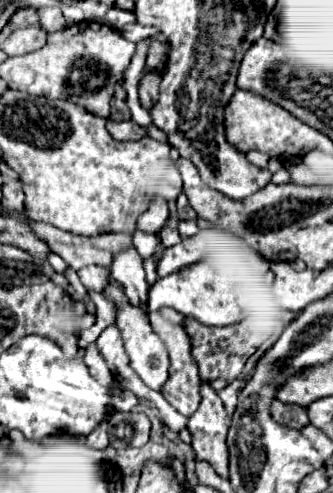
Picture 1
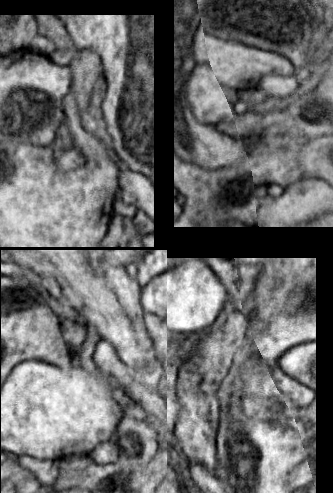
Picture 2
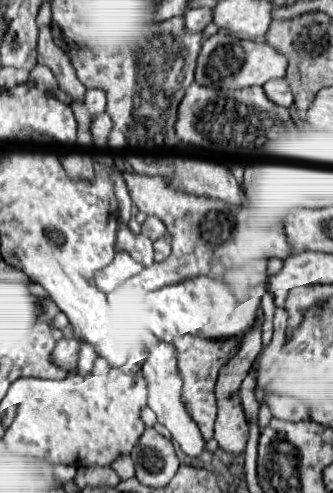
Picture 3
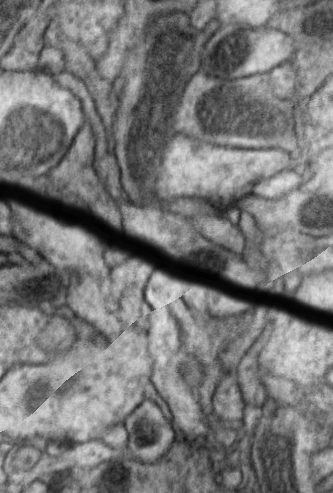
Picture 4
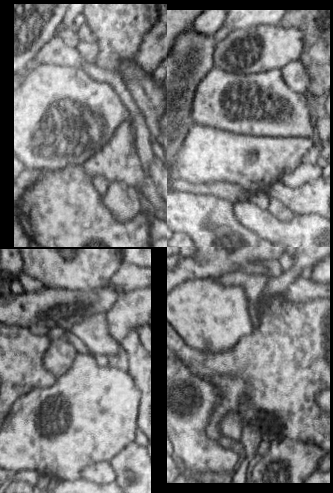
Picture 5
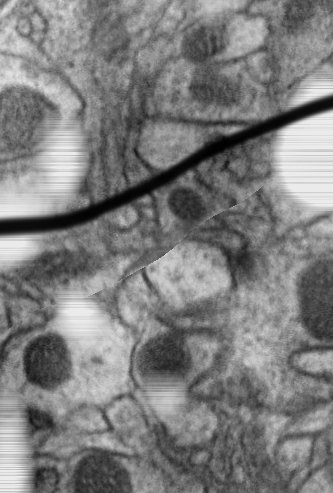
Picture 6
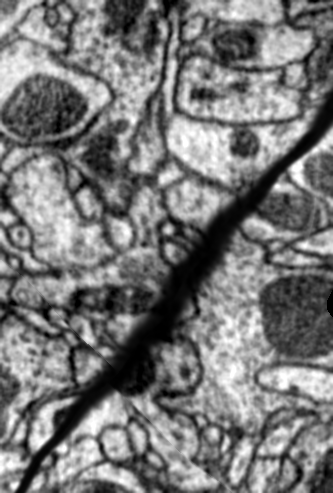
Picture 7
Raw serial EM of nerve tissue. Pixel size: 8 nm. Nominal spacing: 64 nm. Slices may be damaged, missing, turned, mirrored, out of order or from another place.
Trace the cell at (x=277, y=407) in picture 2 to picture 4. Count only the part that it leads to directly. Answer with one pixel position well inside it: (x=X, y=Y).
(x=285, y=392)

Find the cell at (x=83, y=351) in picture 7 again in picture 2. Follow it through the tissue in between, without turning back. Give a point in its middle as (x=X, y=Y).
(x=76, y=336)

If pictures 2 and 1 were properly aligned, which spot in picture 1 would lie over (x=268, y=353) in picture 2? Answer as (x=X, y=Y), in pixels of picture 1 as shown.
(x=296, y=399)

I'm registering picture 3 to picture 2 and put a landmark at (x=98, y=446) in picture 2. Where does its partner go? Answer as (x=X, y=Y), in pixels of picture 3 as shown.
(x=121, y=458)

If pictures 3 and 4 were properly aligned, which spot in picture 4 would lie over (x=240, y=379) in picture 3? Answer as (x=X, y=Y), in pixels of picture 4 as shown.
(x=240, y=356)

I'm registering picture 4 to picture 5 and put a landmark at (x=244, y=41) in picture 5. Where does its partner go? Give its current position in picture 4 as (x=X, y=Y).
(x=225, y=46)

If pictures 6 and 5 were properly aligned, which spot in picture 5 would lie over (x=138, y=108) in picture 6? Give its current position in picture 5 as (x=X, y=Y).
(x=169, y=122)

